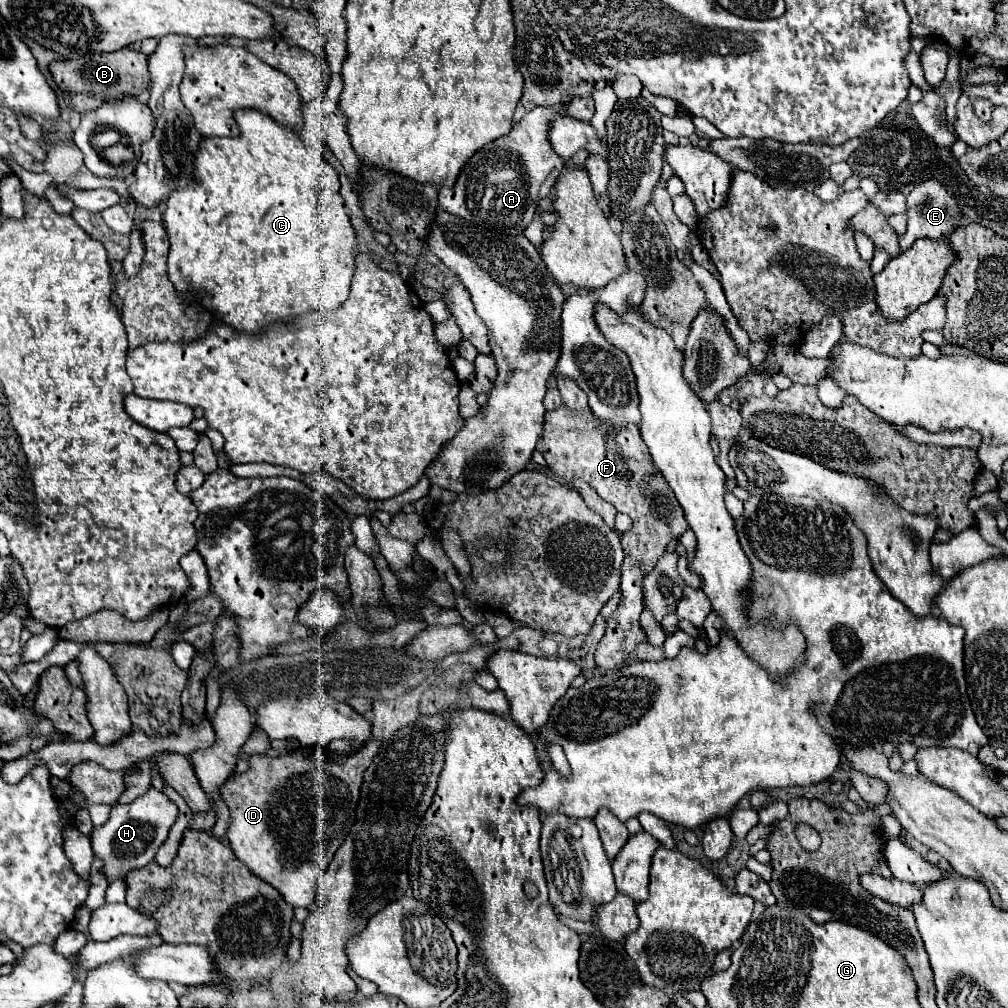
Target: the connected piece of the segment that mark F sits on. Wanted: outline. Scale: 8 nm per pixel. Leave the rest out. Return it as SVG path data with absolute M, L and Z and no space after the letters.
M558 406L544 414L542 442L542 454L552 474L566 482L572 482L574 478L588 482L606 502L614 504L618 512L624 512L634 520L634 526L622 534L622 550L626 554L620 582L622 598L614 614L606 620L606 634L594 654L600 672L618 670L624 666L630 652L634 652L634 648L646 638L638 622L642 614L642 576L646 574L646 568L664 554L668 542L678 540L688 530L688 524L678 500L670 488L666 488L666 482L634 424L630 424L626 432L618 432L618 428L610 428L610 424L598 420L590 410L574 412L566 406Z

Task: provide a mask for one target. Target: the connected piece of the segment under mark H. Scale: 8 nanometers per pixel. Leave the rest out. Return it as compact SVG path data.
M150 788L144 796L136 798L126 806L116 804L110 812L108 822L94 828L90 834L94 858L102 860L104 864L102 872L106 880L108 882L122 880L128 876L128 872L150 864L156 856L156 850L164 844L168 830L176 818L178 818L178 808L156 788Z

